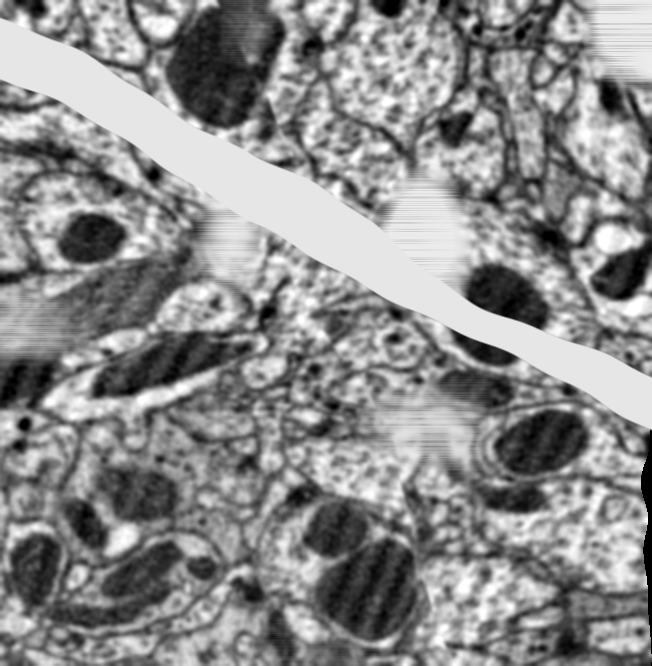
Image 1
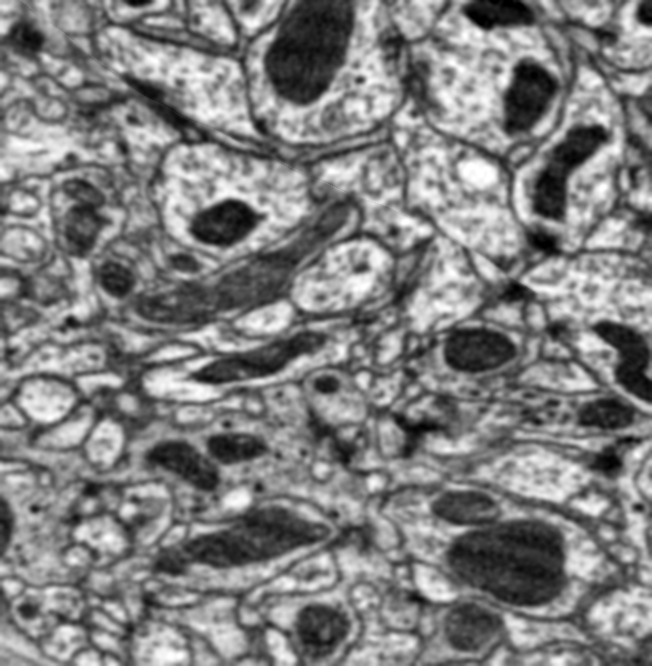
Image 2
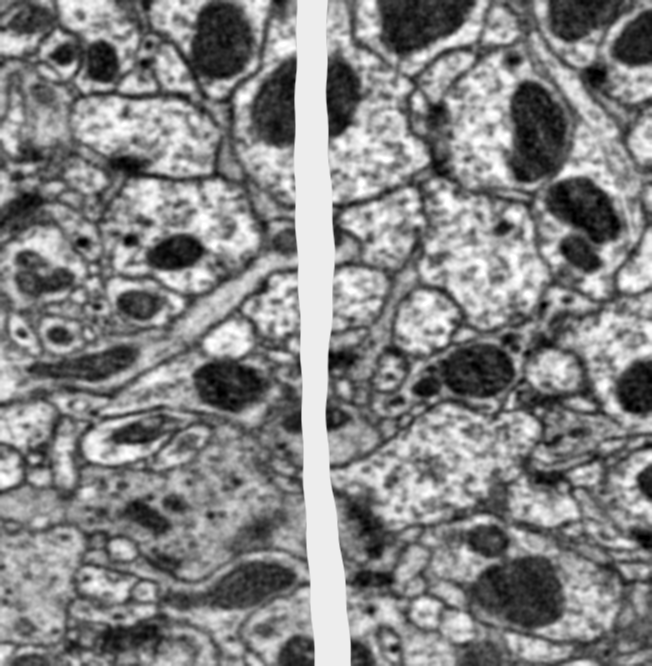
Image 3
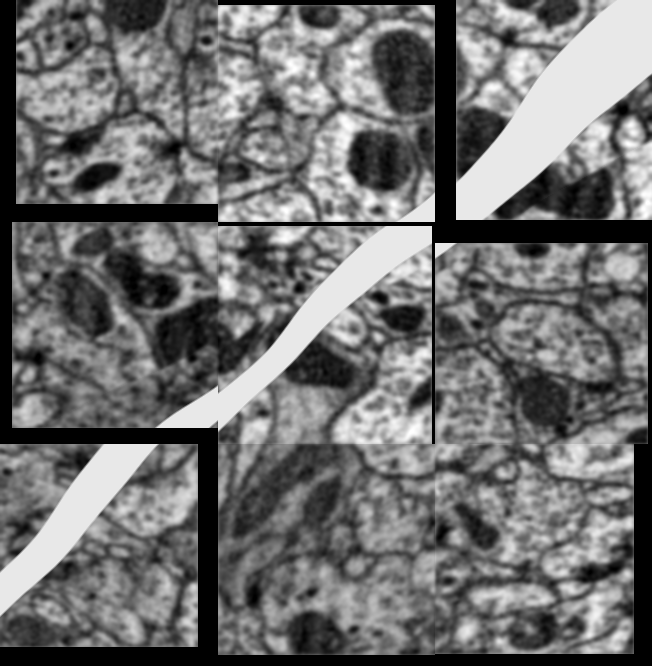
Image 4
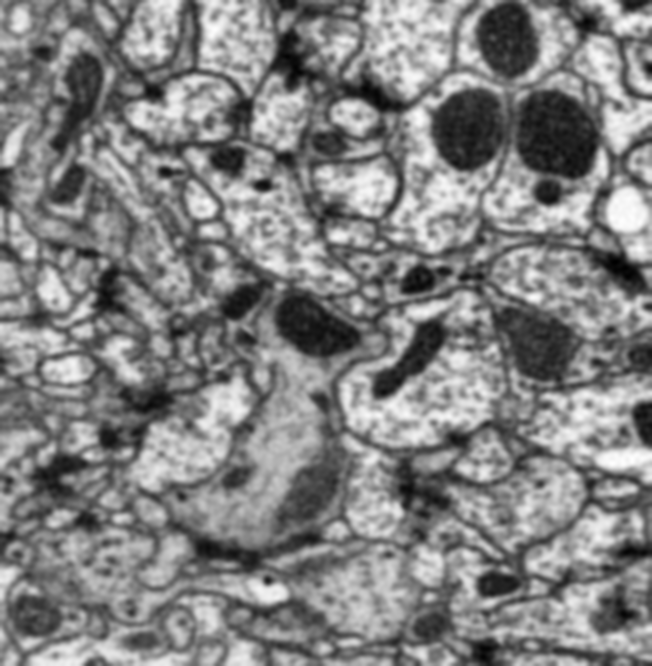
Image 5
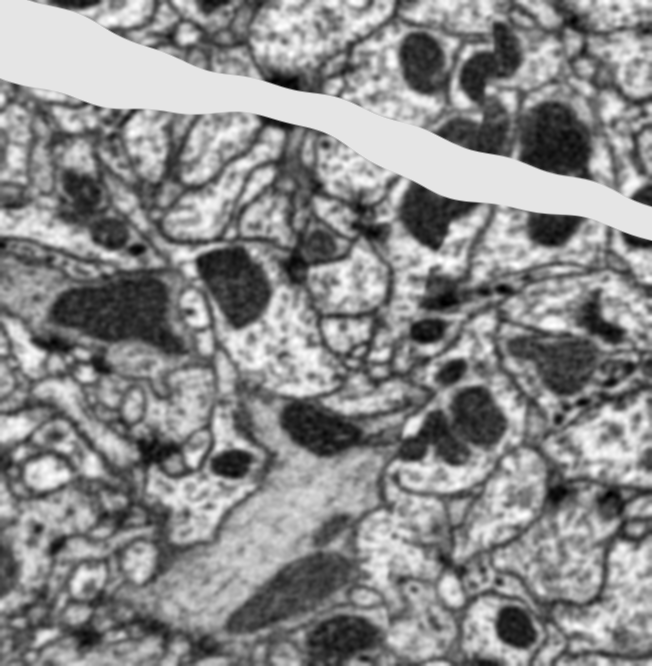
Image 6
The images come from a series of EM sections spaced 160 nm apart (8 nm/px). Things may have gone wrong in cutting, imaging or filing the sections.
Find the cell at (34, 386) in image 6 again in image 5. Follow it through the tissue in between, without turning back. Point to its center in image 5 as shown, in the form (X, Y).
(76, 278)

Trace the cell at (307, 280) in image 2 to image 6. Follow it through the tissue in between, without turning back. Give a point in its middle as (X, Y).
(361, 283)

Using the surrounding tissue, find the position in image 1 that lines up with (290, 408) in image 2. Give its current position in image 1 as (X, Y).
(161, 431)

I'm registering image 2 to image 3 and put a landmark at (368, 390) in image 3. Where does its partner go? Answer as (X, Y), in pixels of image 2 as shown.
(368, 363)

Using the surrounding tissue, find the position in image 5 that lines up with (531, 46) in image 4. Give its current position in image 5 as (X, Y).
(601, 30)

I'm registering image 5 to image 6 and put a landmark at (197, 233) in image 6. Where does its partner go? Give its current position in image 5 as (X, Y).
(200, 121)

